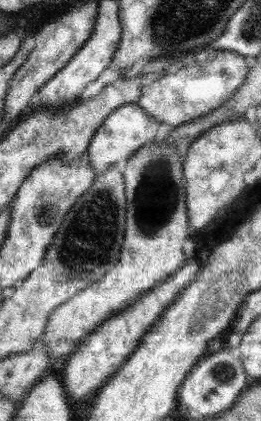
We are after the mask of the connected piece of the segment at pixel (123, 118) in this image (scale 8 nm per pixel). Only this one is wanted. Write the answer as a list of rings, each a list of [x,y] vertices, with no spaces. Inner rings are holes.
[[[129,103],[113,111],[103,121],[99,130],[95,131],[95,136],[87,147],[88,161],[96,175],[101,175],[109,167],[134,155],[145,144],[153,142],[161,125],[162,123],[157,119],[152,119],[138,103]]]

